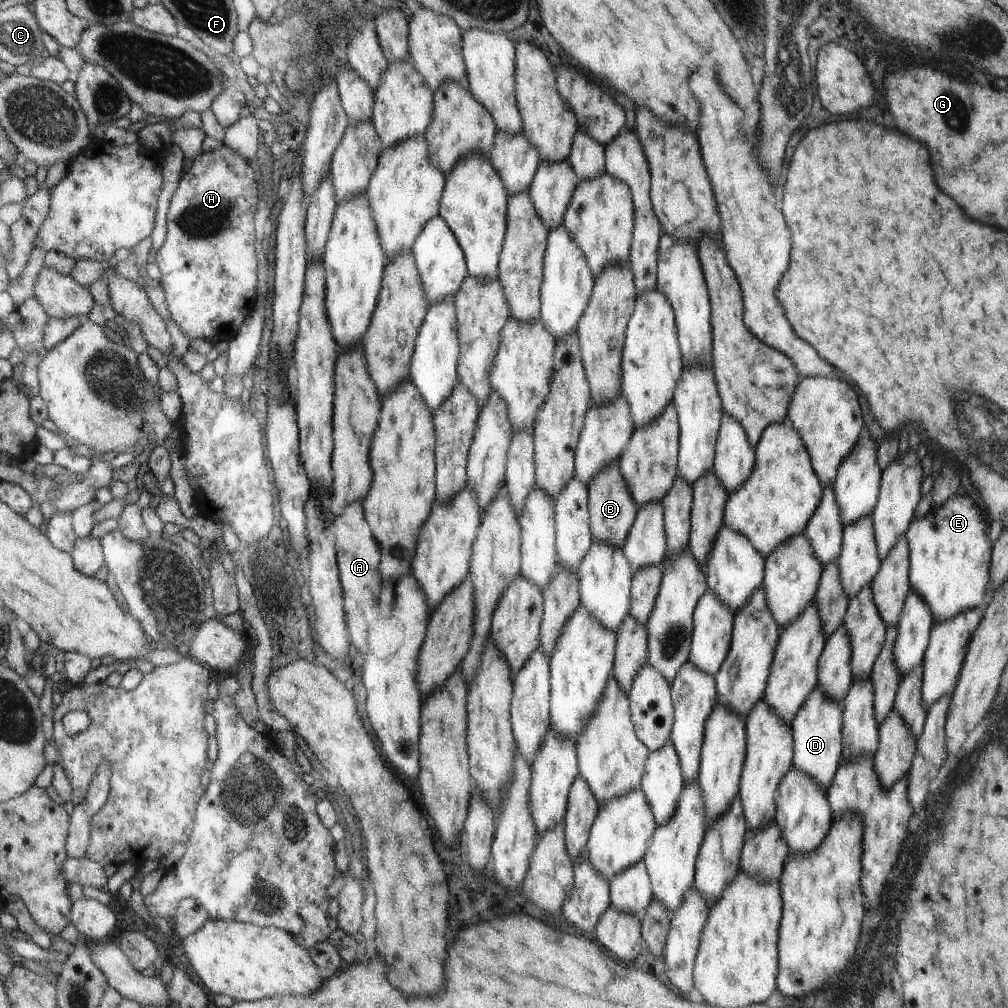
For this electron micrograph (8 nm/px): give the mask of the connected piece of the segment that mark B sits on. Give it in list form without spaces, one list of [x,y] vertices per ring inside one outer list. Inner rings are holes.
[[[614,461],[601,468],[587,484],[590,494],[590,527],[596,541],[604,541],[622,548],[624,539],[636,518],[638,504],[633,498],[624,474],[619,468],[619,461]]]

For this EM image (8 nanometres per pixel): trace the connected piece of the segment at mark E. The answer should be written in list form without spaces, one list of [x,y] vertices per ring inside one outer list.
[[[956,491],[925,516],[916,517],[904,536],[911,546],[912,590],[929,604],[935,623],[976,607],[984,610],[994,596],[990,588],[992,546],[984,514],[971,497]]]

